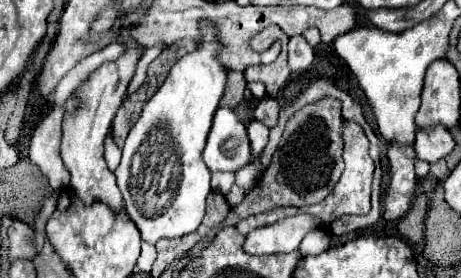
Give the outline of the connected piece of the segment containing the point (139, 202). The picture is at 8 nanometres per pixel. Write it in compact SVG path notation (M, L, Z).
M200 21L200 41L196 43L196 49L192 53L186 53L172 65L162 87L146 103L146 107L140 113L140 119L128 133L128 139L122 149L122 161L114 171L128 215L132 217L132 221L136 221L142 233L142 241L152 245L156 245L156 241L162 237L182 237L192 233L204 217L206 197L212 189L210 169L202 161L202 151L228 81L228 67L224 67L218 59L224 47L218 39L218 33L220 31L216 29L216 25L212 25L212 21Z

